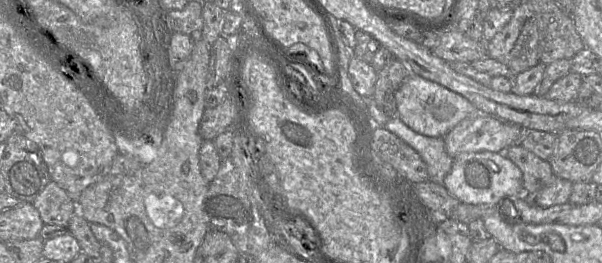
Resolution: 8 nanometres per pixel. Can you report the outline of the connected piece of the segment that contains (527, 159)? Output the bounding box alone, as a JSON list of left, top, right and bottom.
[504,143,554,200]

